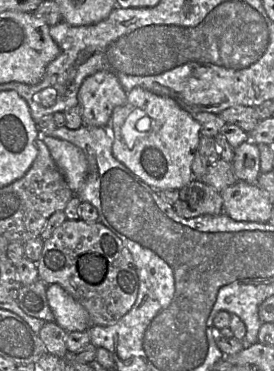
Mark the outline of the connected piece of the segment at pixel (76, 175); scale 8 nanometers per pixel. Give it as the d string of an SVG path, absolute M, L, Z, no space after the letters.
M41 135L68 186L77 194L85 183L88 162L84 152L73 143L49 135Z

